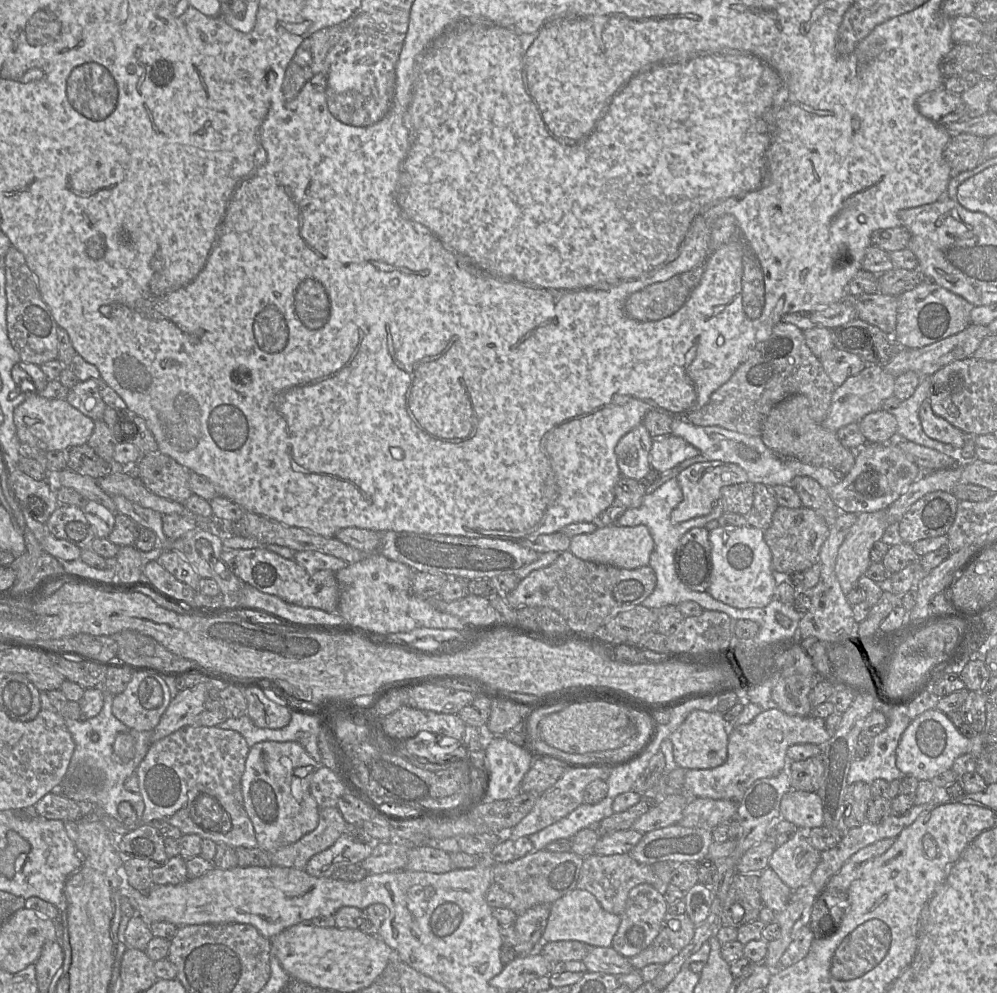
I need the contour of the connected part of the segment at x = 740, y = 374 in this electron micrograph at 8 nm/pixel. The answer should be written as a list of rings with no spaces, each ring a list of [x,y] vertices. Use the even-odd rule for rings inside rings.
[[[780,321],[773,327],[770,337],[759,343],[730,379],[711,394],[709,401],[685,419],[696,426],[719,426],[761,436],[770,410],[785,398],[802,394],[810,402],[809,416],[816,423],[822,424],[835,389],[819,358],[807,346],[804,332],[792,323]]]

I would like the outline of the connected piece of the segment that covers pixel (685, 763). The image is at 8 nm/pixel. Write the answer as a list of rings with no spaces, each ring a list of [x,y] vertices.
[[[694,710],[670,735],[673,756],[678,767],[684,769],[713,769],[727,759],[729,726],[718,712]]]

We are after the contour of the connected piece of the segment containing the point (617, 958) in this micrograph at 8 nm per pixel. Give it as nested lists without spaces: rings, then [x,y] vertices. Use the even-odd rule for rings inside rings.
[[[593,947],[582,960],[587,971],[621,976],[635,970],[629,959],[610,947]]]

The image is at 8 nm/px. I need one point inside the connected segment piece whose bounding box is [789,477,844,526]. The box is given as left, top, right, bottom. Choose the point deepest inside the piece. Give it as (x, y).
(813, 496)

